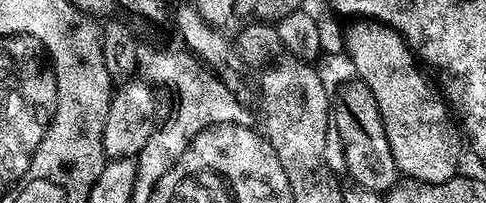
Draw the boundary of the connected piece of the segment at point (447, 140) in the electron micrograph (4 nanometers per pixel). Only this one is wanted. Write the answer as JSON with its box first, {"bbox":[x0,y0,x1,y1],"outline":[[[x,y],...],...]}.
{"bbox":[345,21,462,183],"outline":[[[354,21],[345,32],[345,54],[354,62],[353,74],[372,89],[380,117],[384,121],[384,133],[392,149],[399,172],[415,183],[443,183],[459,174],[462,152],[462,133],[455,116],[445,98],[422,76],[423,68],[416,62],[416,56],[402,36],[383,23]]]}

